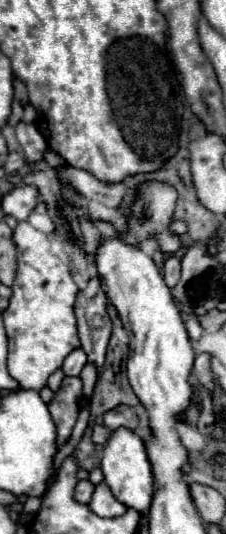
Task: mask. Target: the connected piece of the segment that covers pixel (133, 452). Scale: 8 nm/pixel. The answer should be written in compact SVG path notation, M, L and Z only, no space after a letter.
M118 428L116 432L110 434L110 440L104 446L102 472L104 472L106 484L112 488L114 496L122 504L138 510L140 514L148 514L152 494L154 494L154 476L152 476L152 468L150 468L150 462L146 456L146 446L136 432L128 430L128 428Z

